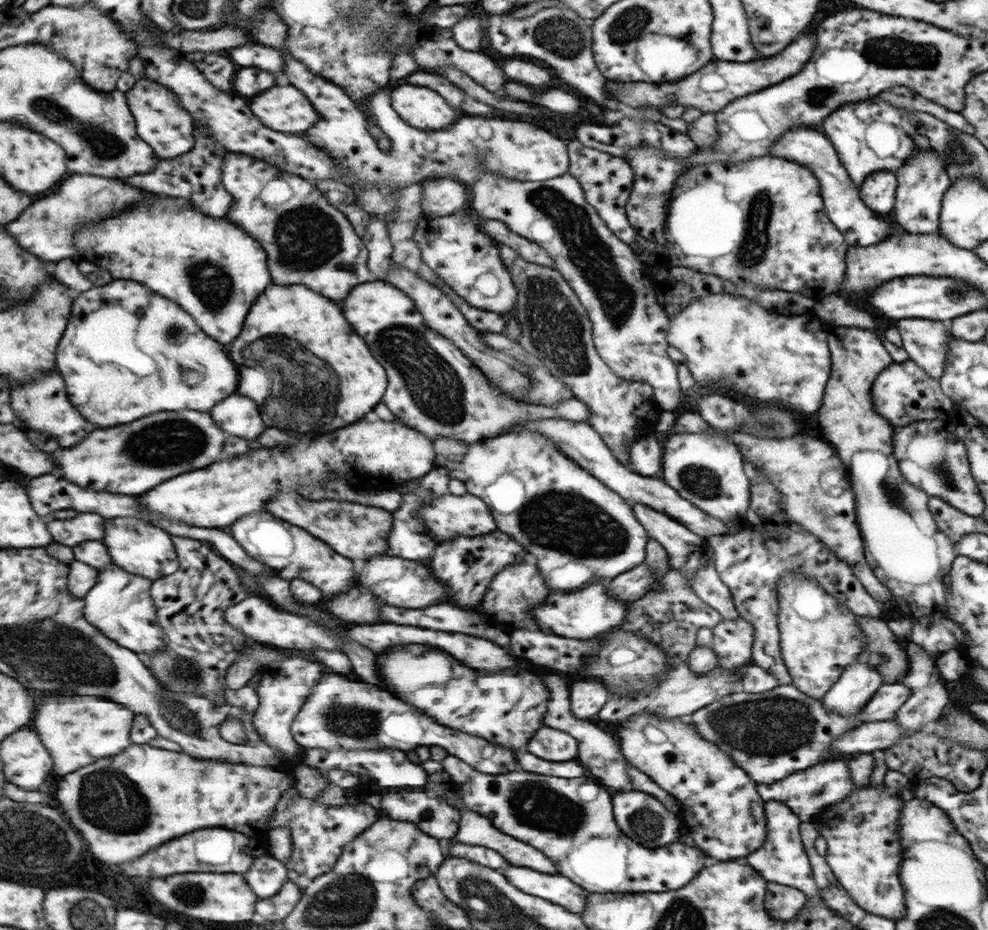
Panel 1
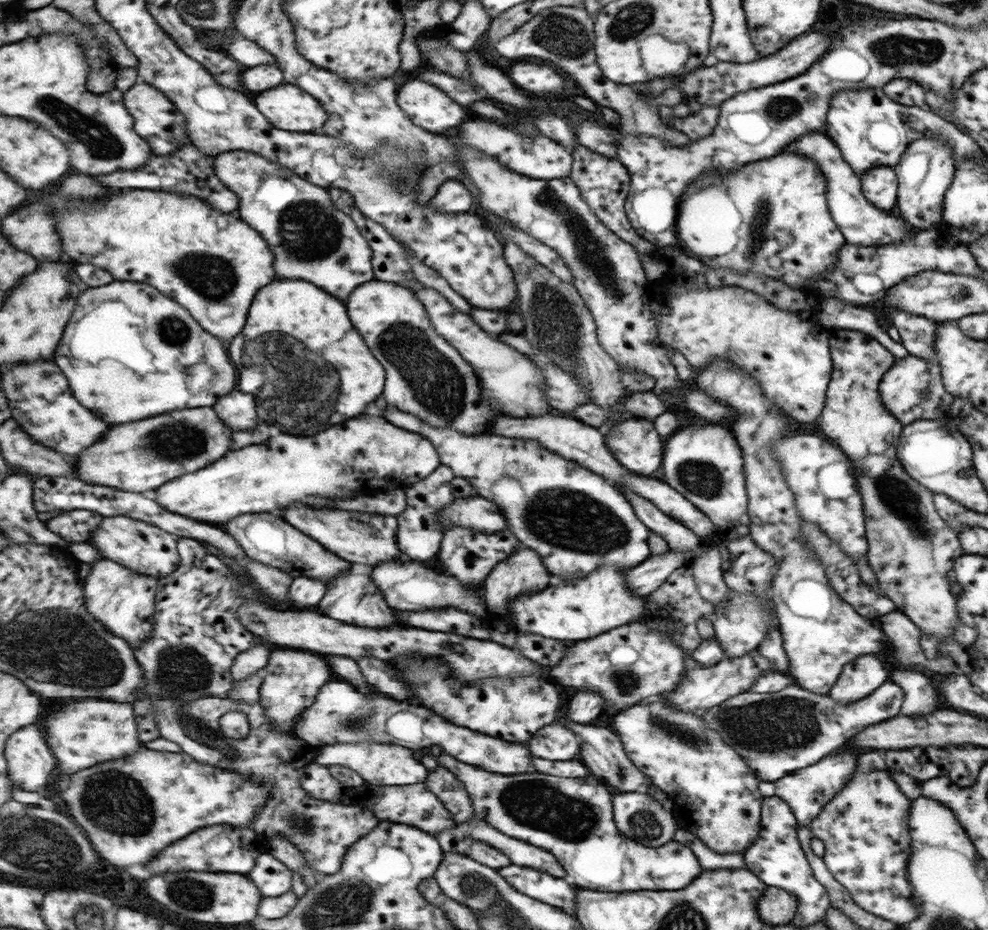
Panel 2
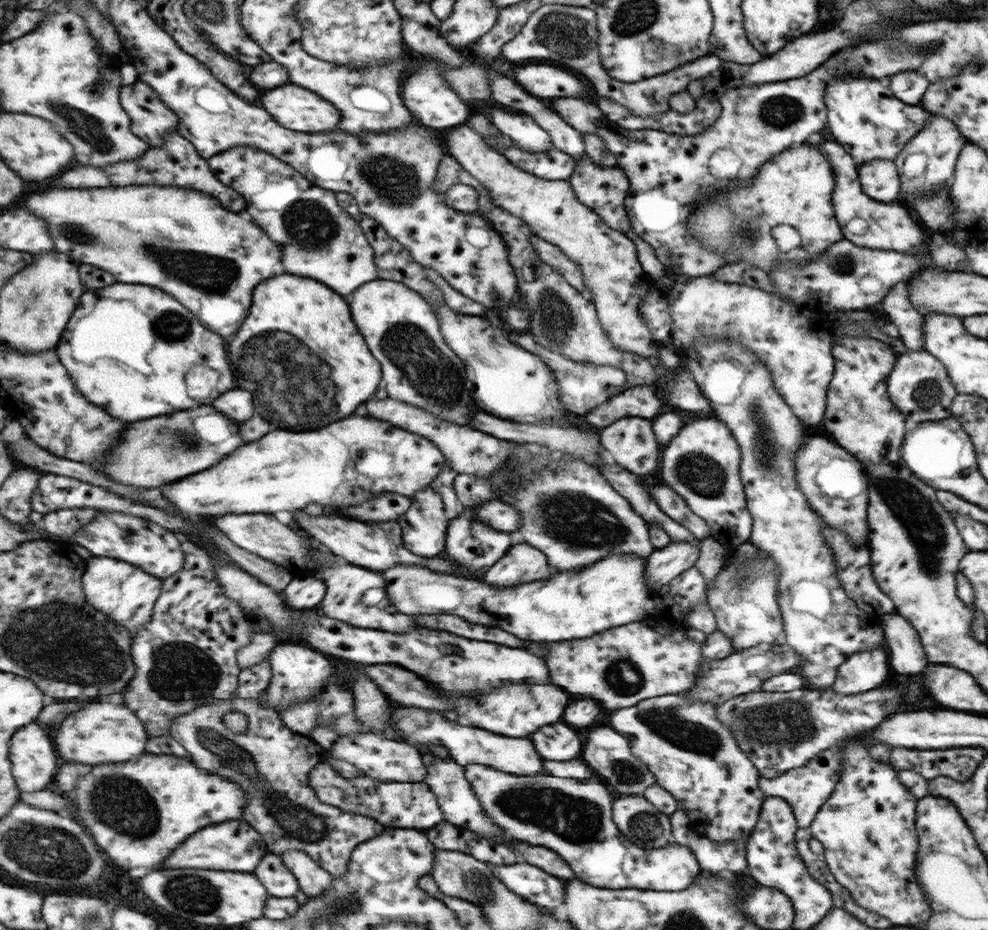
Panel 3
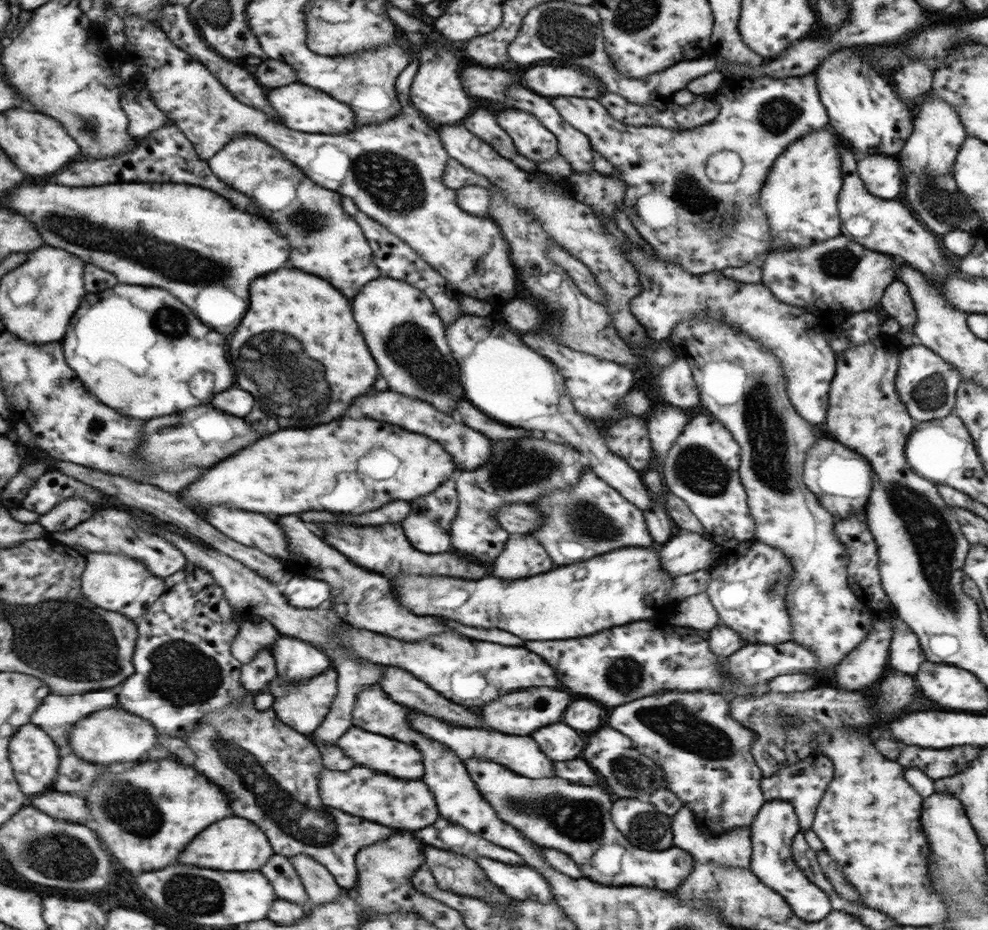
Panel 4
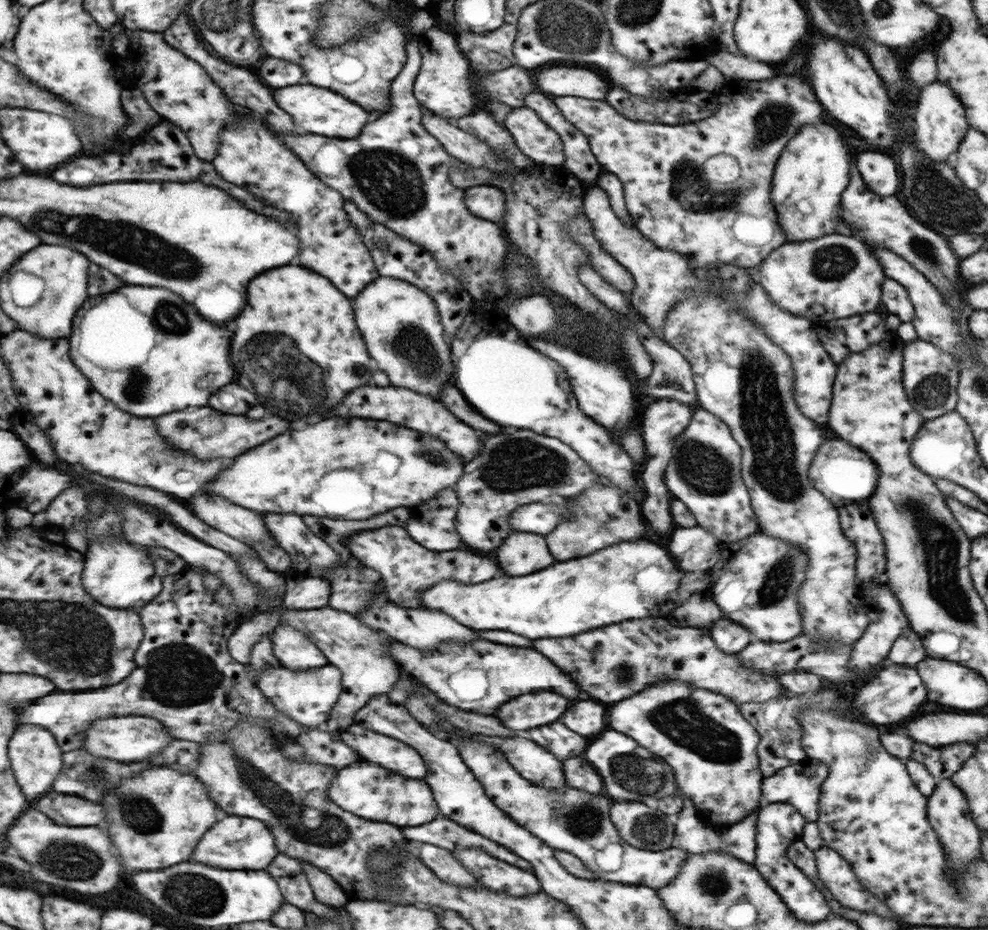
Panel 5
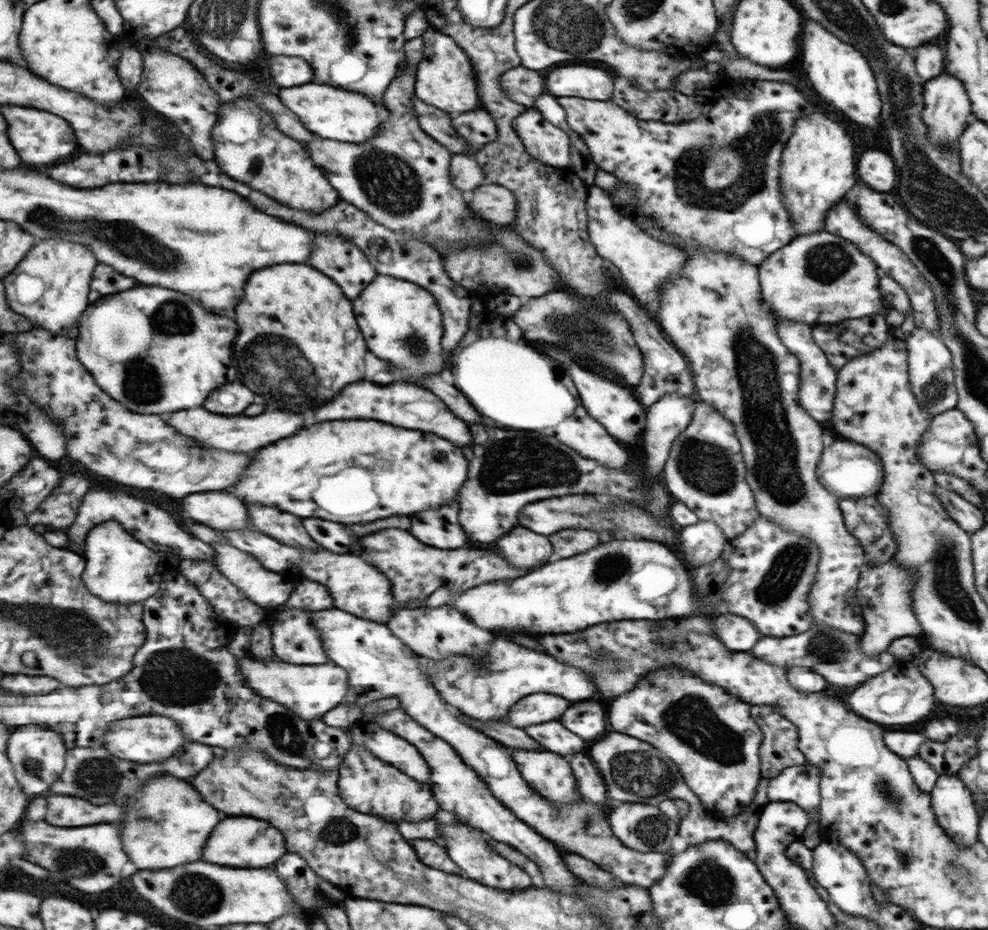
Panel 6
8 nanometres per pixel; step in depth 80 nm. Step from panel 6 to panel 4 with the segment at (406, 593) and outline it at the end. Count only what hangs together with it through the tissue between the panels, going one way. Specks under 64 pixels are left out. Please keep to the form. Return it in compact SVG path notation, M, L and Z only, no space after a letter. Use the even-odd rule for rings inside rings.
M321 523L322 538L335 548L339 548L345 558L353 560L357 566L365 570L377 572L377 574L387 574L387 578L395 578L393 574L419 574L421 576L455 576L455 578L469 578L469 580L479 580L483 576L489 576L491 568L479 566L475 561L468 560L451 551L439 554L425 554L417 552L411 548L411 544L405 540L401 532L401 523L385 524L385 526L353 526L345 523Z

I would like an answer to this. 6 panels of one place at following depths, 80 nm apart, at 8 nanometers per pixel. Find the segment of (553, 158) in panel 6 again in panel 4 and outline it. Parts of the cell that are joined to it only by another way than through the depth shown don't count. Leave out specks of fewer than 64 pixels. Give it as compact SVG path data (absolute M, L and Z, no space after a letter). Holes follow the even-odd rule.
M506 108L495 114L495 119L500 128L512 137L516 151L525 158L541 162L559 155L555 133L545 129L532 113Z

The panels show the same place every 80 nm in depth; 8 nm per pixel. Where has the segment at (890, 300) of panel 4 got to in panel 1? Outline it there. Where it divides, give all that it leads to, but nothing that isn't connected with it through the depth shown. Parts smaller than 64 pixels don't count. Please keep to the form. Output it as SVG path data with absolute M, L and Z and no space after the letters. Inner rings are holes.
M900 318L896 321L894 328L901 335L903 351L907 354L908 360L912 361L925 371L925 374L932 378L939 378L943 375L943 365L947 359L947 343L950 342L951 335L947 332L946 323L923 318Z

